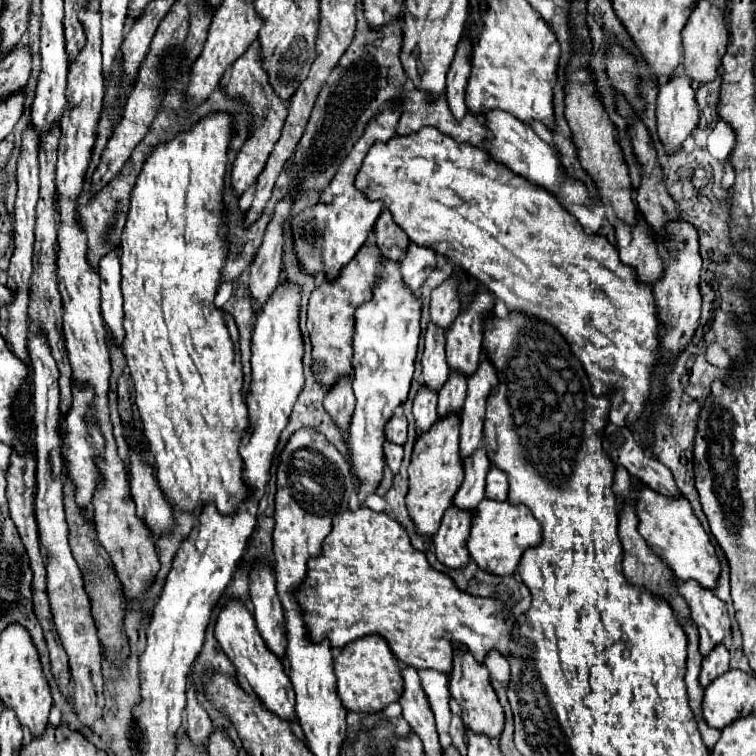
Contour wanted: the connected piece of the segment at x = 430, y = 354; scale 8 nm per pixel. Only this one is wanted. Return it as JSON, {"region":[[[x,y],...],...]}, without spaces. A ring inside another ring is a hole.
{"region":[[[430,321],[428,329],[424,333],[422,375],[424,375],[424,383],[436,391],[446,383],[446,379],[450,375],[450,367],[446,365],[444,341],[446,341],[446,331]]]}

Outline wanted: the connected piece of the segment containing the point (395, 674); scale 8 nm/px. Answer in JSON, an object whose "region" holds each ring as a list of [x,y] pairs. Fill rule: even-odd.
{"region":[[[366,635],[358,641],[346,645],[334,657],[334,673],[338,679],[338,695],[346,709],[356,713],[382,711],[388,703],[398,701],[402,695],[402,671],[394,653],[390,653],[390,645],[386,645],[384,637]]]}

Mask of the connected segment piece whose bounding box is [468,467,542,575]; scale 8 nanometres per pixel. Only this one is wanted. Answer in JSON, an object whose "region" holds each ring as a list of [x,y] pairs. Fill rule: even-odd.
{"region":[[[492,467],[486,477],[486,497],[480,501],[472,517],[468,551],[480,569],[494,575],[512,575],[516,571],[522,553],[528,547],[538,545],[538,541],[542,539],[540,523],[530,513],[530,509],[526,509],[526,505],[510,505],[506,497],[508,497],[508,477],[506,473],[502,473],[502,469]],[[488,497],[496,501],[490,501]],[[494,561],[496,565],[492,565]]]}

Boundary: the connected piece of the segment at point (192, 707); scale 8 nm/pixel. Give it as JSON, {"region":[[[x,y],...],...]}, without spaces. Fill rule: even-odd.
{"region":[[[188,685],[188,705],[186,705],[186,731],[194,743],[206,743],[208,735],[212,733],[212,719],[206,709],[198,703],[198,689],[196,685]]]}

